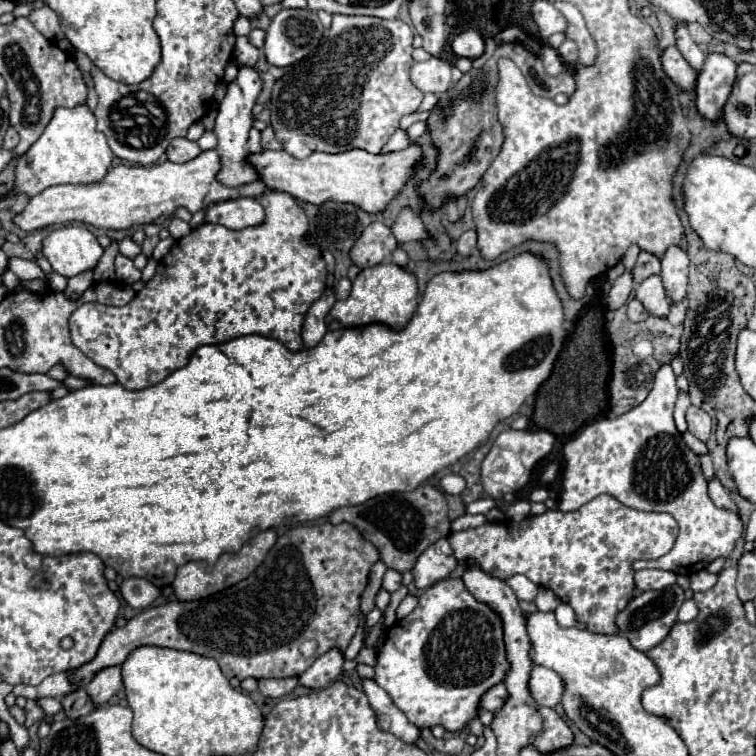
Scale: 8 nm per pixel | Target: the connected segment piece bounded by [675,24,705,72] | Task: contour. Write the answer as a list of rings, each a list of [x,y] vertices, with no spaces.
[[[683,24],[677,26],[675,36],[677,36],[677,48],[679,48],[679,52],[683,54],[683,58],[685,58],[685,60],[699,72],[701,66],[703,66],[703,60],[705,60],[703,50],[693,42],[689,30],[687,30]]]

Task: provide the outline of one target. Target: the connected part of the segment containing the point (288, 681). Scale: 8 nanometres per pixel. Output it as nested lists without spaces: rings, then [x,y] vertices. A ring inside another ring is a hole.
[[[283,678],[279,682],[263,682],[259,680],[259,692],[263,696],[269,696],[269,698],[283,698],[287,694],[291,694],[297,686],[297,678]]]

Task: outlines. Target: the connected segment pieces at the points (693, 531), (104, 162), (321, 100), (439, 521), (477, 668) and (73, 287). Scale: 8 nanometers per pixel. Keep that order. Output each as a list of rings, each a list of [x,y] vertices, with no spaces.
[[[661,364],[649,396],[639,406],[617,418],[601,418],[569,440],[563,448],[563,492],[557,508],[573,512],[595,496],[609,494],[635,510],[667,512],[679,524],[675,546],[657,560],[635,560],[633,570],[661,568],[693,576],[715,558],[727,558],[733,552],[735,542],[743,536],[743,524],[733,510],[721,510],[711,502],[699,458],[687,448],[673,422],[677,392],[673,368]]]
[[[79,104],[75,108],[55,108],[53,118],[49,120],[45,132],[39,136],[39,140],[17,160],[17,178],[15,178],[15,194],[27,194],[29,198],[43,192],[49,186],[55,184],[89,184],[89,182],[99,182],[105,178],[109,166],[113,162],[113,152],[101,132],[95,130],[95,116],[89,110],[87,104]]]
[[[333,14],[329,38],[319,52],[295,64],[283,78],[275,82],[271,98],[271,126],[283,150],[295,158],[307,158],[311,152],[347,152],[361,148],[379,154],[391,134],[399,128],[399,120],[419,108],[423,92],[411,86],[409,68],[413,66],[413,30],[401,20],[383,20],[373,16]]]
[[[429,484],[419,486],[413,492],[403,494],[385,494],[373,500],[367,500],[359,506],[347,506],[337,508],[327,518],[331,524],[341,524],[343,520],[359,528],[361,536],[373,542],[373,546],[379,550],[381,560],[387,568],[393,568],[397,572],[407,572],[415,566],[417,558],[439,538],[451,534],[451,522],[447,516],[447,500],[445,494]]]
[[[445,578],[427,588],[419,596],[417,608],[389,628],[385,644],[377,656],[375,682],[391,696],[393,704],[407,716],[411,724],[419,728],[433,728],[441,724],[449,732],[459,732],[471,718],[477,716],[479,698],[483,692],[503,682],[505,672],[507,660],[499,616],[487,604],[477,602],[463,586],[461,578]]]
[[[91,270],[81,272],[81,274],[77,274],[77,276],[73,276],[73,278],[69,280],[69,284],[67,284],[67,288],[65,288],[65,294],[67,294],[67,298],[77,300],[91,284],[93,284],[93,272],[91,272]]]

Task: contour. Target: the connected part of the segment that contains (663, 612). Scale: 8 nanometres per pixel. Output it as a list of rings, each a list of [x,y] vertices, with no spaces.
[[[673,584],[673,586],[657,590],[657,592],[641,592],[639,596],[635,594],[629,600],[629,604],[615,618],[619,636],[625,636],[631,642],[631,646],[639,652],[647,652],[647,650],[655,648],[659,642],[663,642],[663,638],[669,634],[671,626],[677,622],[677,612],[679,612],[679,606],[683,604],[683,600],[685,600],[685,594],[679,584]]]

